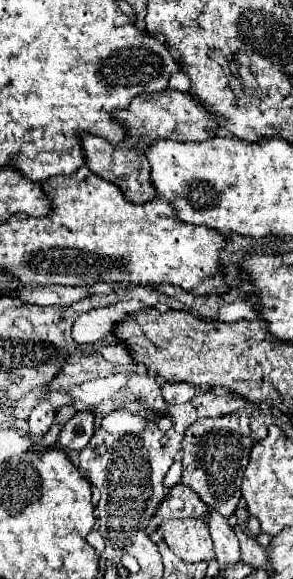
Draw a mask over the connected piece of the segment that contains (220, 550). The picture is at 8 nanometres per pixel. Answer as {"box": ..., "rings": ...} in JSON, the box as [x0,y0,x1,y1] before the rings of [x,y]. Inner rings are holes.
{"box":[205,511,239,563],"rings":[[[209,511],[205,517],[209,531],[211,531],[211,539],[217,551],[217,561],[219,563],[237,563],[239,561],[239,541],[233,533],[233,529],[229,527],[227,519],[217,513],[217,511]]]}

